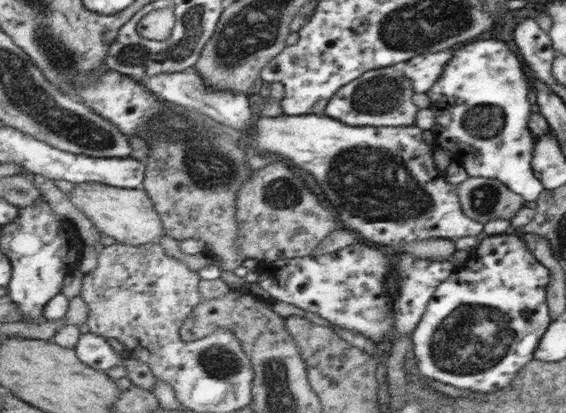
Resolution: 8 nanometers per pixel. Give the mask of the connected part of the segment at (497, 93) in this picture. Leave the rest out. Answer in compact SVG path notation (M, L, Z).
M485 36L468 45L461 45L457 47L455 57L442 69L437 83L426 93L431 101L429 108L436 112L437 122L428 134L440 147L452 152L452 159L462 165L469 176L496 178L526 201L537 201L546 189L533 169L536 136L529 127L532 105L528 93L530 81L526 75L526 65L522 65L520 57L504 41Z

